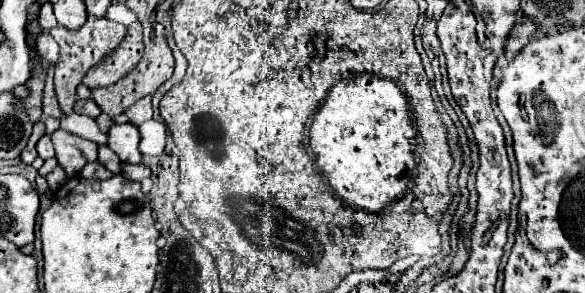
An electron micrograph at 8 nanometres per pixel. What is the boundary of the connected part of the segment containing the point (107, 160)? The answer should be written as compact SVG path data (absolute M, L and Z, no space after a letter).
M100 145L98 147L98 161L106 169L110 169L112 173L120 173L120 159L118 159L118 155L108 145Z

